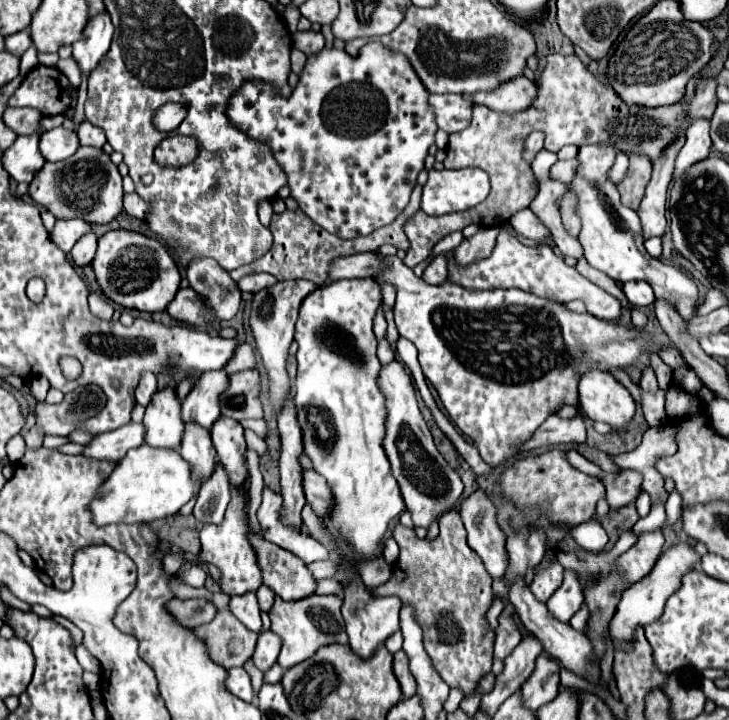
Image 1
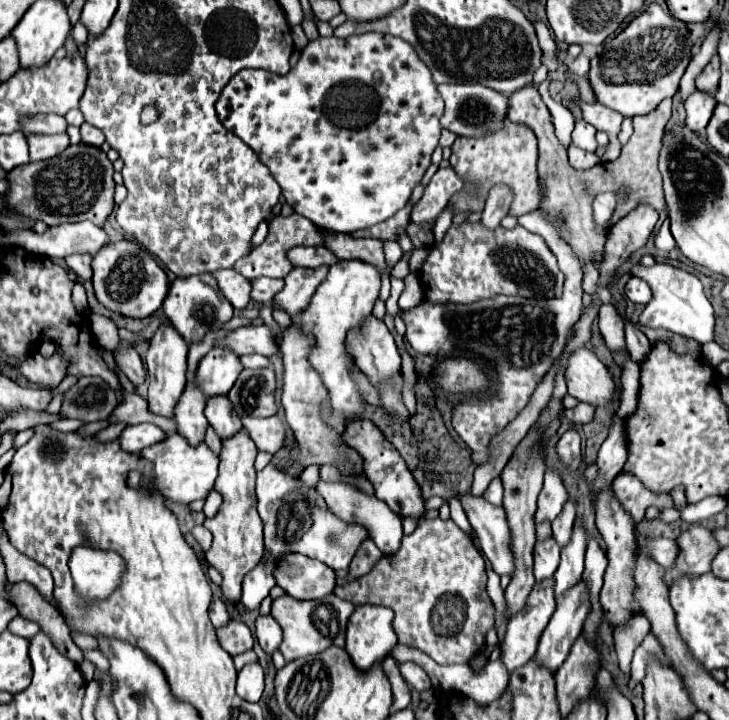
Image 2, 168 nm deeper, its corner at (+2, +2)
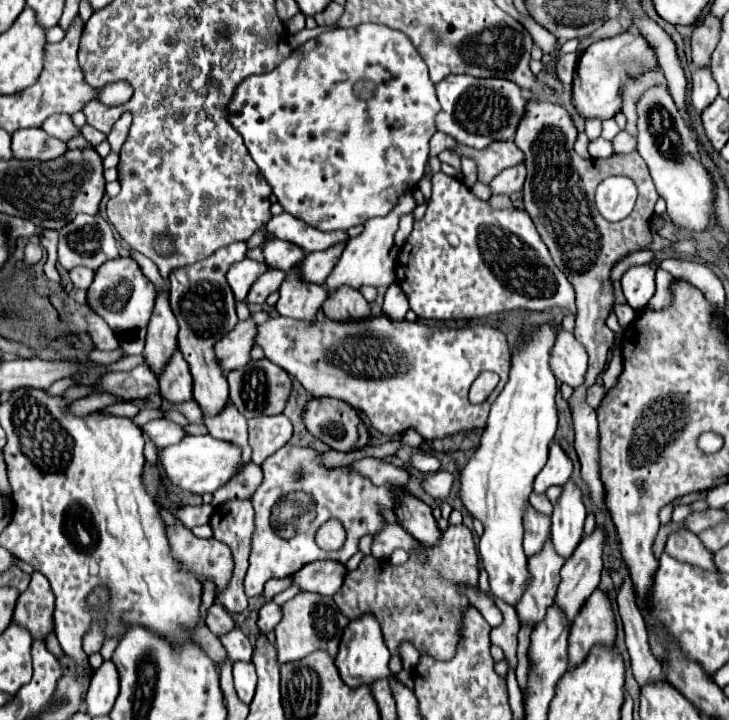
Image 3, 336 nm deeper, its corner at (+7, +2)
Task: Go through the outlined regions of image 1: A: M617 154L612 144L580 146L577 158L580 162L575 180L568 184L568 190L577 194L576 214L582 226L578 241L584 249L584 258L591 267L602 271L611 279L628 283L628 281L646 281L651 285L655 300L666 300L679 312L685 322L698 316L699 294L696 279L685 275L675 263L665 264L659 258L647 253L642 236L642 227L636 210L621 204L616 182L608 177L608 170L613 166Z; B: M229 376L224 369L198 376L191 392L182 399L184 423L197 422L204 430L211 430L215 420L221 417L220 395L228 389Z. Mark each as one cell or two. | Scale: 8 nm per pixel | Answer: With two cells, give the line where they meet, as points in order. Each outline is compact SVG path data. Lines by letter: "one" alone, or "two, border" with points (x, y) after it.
A: one
B: one

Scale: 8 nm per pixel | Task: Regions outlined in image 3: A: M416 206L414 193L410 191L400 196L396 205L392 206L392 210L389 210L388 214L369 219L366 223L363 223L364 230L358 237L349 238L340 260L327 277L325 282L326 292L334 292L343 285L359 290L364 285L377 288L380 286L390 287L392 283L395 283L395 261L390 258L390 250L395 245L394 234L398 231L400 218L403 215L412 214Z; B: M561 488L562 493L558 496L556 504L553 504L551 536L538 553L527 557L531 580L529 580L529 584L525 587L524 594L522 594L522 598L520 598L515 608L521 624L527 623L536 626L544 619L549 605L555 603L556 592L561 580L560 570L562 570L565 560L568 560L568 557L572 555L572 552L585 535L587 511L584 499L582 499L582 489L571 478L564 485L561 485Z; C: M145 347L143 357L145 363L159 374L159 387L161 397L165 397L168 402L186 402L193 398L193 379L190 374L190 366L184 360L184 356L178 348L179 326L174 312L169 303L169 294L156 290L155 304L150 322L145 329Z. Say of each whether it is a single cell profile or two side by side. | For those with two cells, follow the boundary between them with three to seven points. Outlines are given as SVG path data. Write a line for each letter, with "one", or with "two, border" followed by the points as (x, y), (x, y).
A: one
B: two, border (551, 537), (553, 547), (565, 559)
C: two, border (176, 347), (167, 361), (159, 374)

